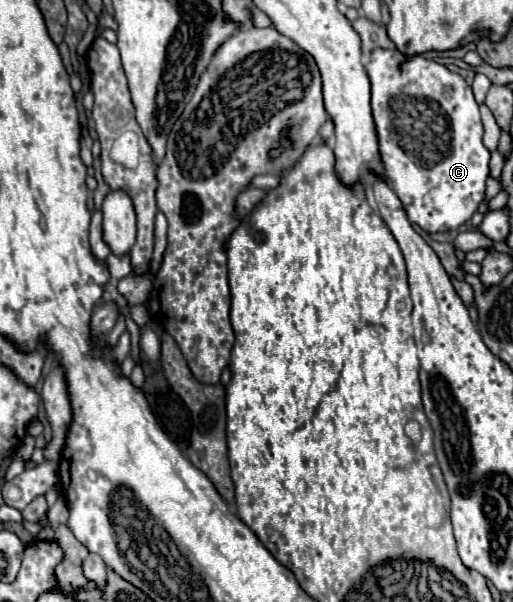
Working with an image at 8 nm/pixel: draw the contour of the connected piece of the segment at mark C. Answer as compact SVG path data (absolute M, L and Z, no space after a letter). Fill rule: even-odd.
M376 48L366 64L366 72L370 78L370 106L374 116L374 126L378 134L378 152L384 164L384 174L390 180L390 186L398 192L410 222L418 224L426 232L448 232L466 224L472 214L478 210L484 200L486 178L488 178L488 162L490 150L482 142L484 126L480 120L478 102L474 100L472 88L466 80L450 72L446 66L428 60L424 56L404 56L398 50ZM410 98L412 108L392 108L396 100Z

